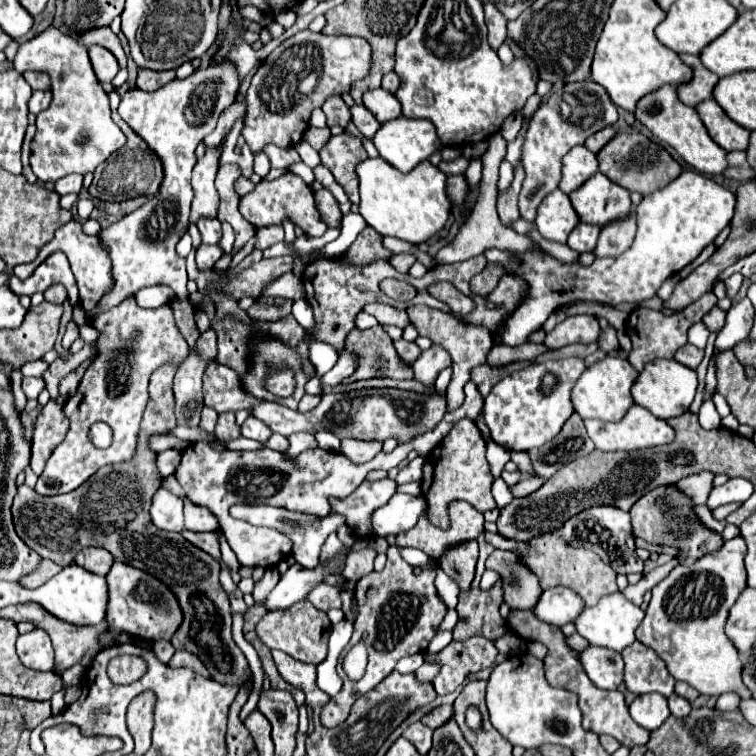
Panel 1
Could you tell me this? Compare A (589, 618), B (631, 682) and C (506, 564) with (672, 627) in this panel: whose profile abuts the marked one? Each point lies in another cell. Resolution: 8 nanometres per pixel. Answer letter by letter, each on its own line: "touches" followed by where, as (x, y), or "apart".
A: touches (637, 627)
B: touches (659, 657)
C: apart

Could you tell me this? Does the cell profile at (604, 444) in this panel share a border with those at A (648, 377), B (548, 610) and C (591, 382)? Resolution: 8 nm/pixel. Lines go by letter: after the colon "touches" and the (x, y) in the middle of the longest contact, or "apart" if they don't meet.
A: touches (650, 412)
B: apart
C: touches (610, 421)

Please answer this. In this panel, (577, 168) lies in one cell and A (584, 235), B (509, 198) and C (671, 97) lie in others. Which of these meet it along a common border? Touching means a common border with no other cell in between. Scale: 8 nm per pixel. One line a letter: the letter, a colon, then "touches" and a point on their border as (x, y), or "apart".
A: apart
B: apart
C: apart

